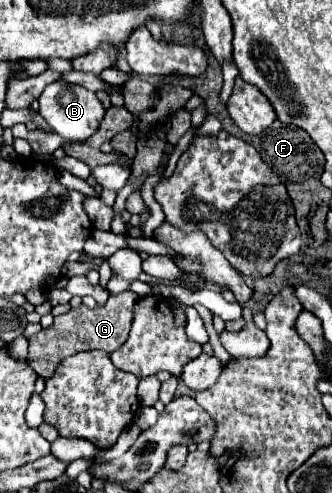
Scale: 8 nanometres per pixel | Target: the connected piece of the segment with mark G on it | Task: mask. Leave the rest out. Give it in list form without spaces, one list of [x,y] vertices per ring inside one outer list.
[[[130,290],[118,294],[118,296],[110,296],[108,302],[102,308],[86,308],[84,304],[72,308],[70,312],[56,316],[54,324],[50,328],[40,330],[38,334],[34,334],[32,338],[28,338],[28,364],[32,366],[32,370],[42,378],[52,378],[58,364],[78,352],[86,352],[86,350],[104,350],[108,354],[112,354],[116,348],[120,348],[130,332],[132,326],[132,312],[134,312],[134,304],[136,304],[138,296]]]

